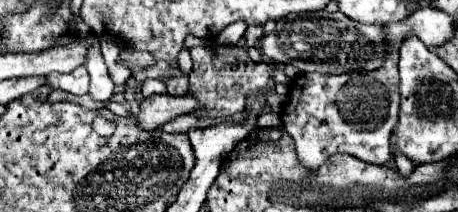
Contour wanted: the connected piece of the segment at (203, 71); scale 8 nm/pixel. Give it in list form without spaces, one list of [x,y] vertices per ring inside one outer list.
[[[210,45],[210,47],[192,47],[190,49],[194,67],[188,75],[190,89],[188,95],[192,95],[202,107],[192,111],[194,117],[200,119],[216,119],[216,117],[230,117],[244,107],[244,95],[248,91],[262,91],[268,87],[272,77],[272,65],[270,63],[254,63],[248,53],[242,47],[236,45]]]

